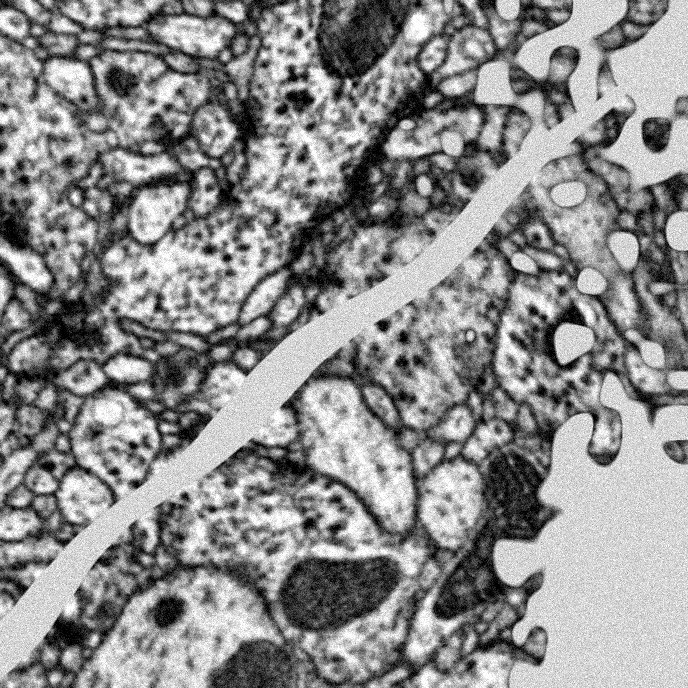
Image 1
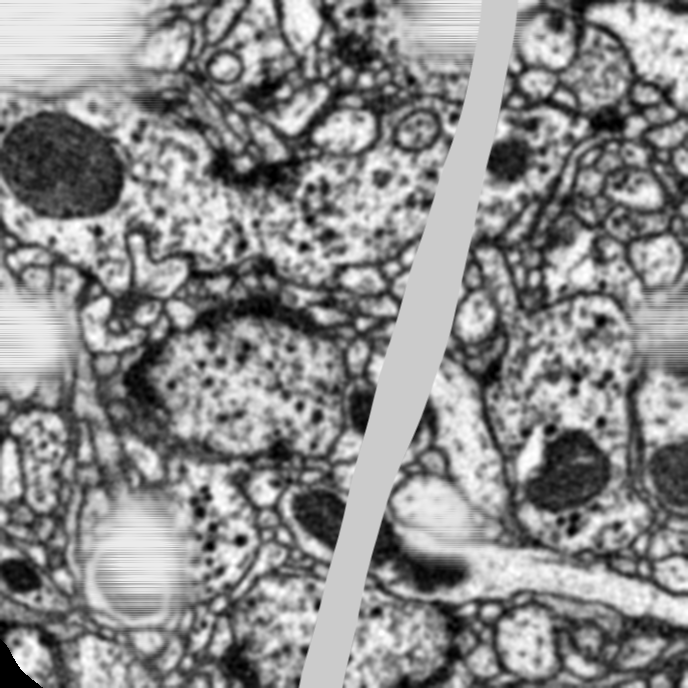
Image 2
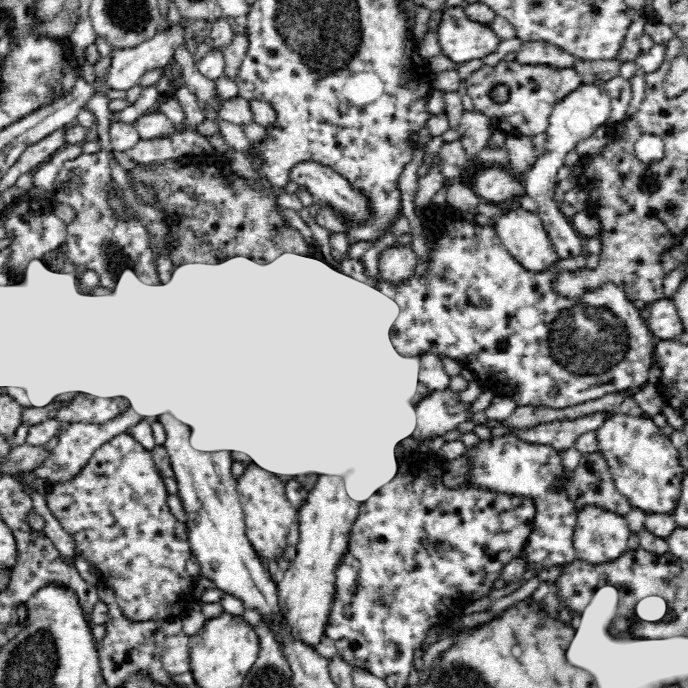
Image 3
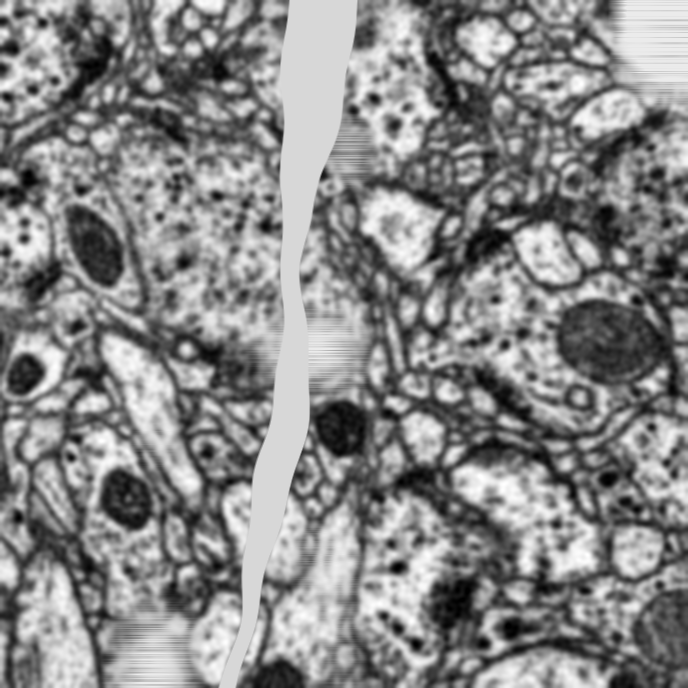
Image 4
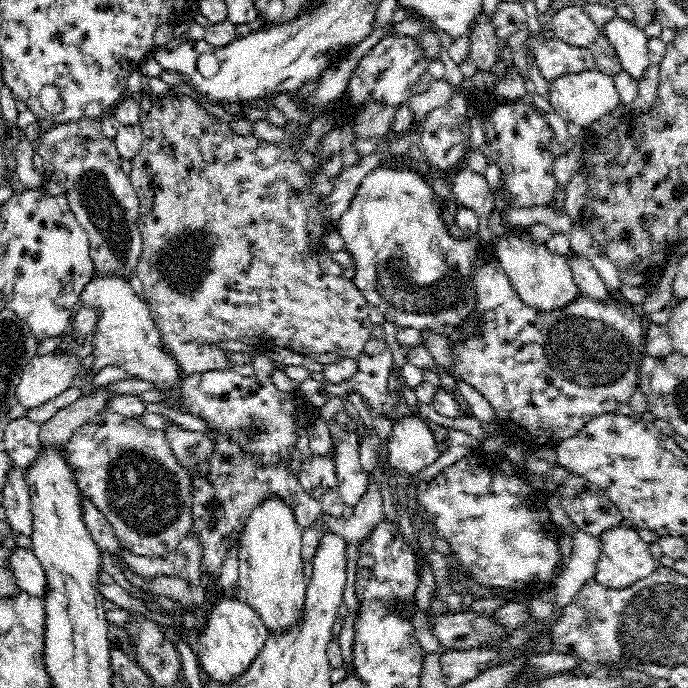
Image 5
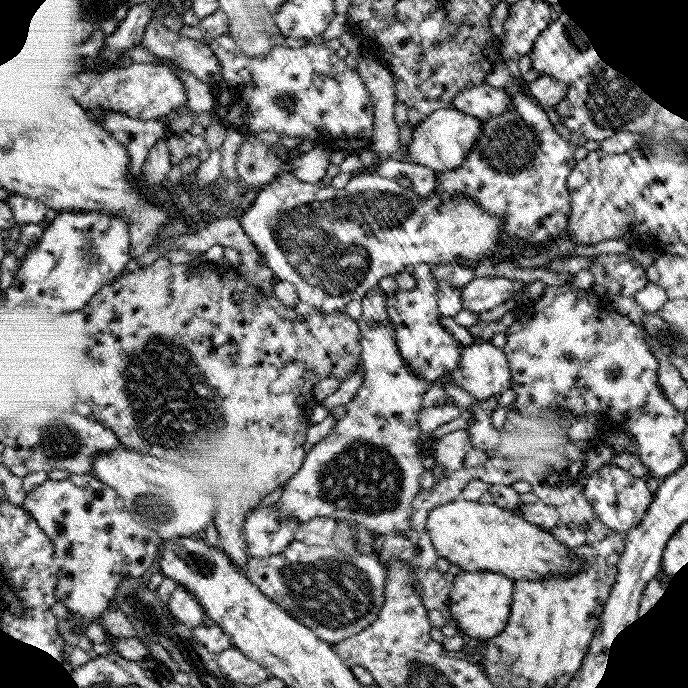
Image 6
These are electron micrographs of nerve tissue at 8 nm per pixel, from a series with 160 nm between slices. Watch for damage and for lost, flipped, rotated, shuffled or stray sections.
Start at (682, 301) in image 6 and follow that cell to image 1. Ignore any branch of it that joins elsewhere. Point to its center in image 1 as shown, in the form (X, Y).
(84, 501)

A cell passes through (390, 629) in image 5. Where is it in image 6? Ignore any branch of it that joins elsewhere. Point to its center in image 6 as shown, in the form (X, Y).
(621, 500)

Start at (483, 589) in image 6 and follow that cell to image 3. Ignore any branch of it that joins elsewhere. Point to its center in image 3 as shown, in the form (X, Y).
(222, 653)

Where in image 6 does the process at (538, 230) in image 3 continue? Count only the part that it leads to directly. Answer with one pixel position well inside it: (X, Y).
(440, 142)

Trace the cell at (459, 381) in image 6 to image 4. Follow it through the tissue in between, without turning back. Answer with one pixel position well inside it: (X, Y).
(426, 436)

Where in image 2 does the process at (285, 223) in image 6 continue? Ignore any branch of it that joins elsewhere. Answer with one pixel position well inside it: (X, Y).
(150, 279)

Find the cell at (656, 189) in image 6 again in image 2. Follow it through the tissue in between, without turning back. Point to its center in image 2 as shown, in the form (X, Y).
(639, 189)

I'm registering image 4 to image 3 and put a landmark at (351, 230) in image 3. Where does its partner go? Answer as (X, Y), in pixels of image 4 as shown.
(367, 233)

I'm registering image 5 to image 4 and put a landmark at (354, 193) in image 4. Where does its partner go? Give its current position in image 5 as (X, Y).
(333, 187)

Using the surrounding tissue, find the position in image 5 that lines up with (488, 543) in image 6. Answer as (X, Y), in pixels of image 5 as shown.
(282, 602)

